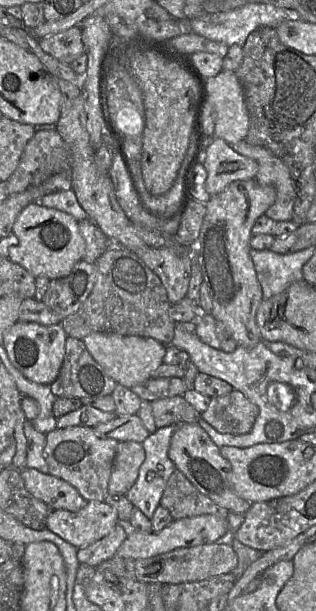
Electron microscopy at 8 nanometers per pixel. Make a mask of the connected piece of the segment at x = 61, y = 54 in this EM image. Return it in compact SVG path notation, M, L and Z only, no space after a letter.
M73 26L38 40L46 53L70 66L84 53L80 26Z

